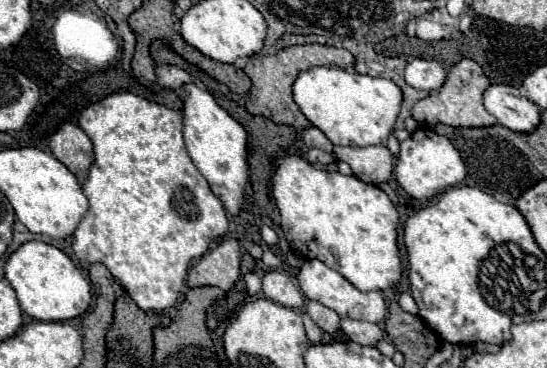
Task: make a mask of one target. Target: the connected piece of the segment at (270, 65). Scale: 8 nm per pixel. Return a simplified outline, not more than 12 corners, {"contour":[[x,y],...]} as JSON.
{"contour":[[293,45],[249,57],[245,109],[273,123],[307,129],[293,101],[297,73],[353,69],[347,49]]}

